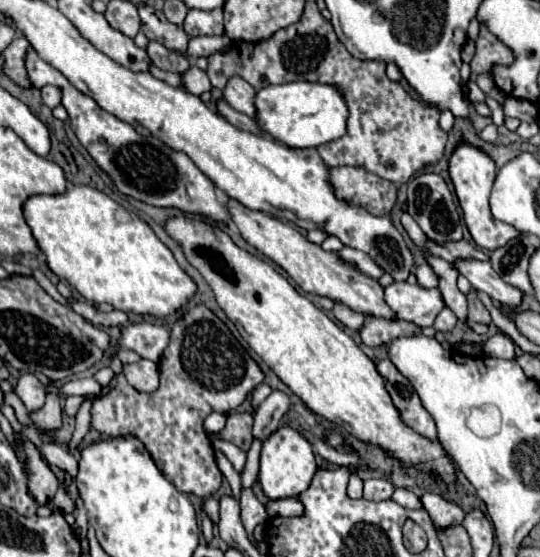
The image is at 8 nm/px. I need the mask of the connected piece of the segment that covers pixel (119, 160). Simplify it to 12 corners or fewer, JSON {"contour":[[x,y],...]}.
{"contour":[[32,47],[33,87],[61,89],[71,129],[115,187],[229,221],[181,151],[103,111]]}

